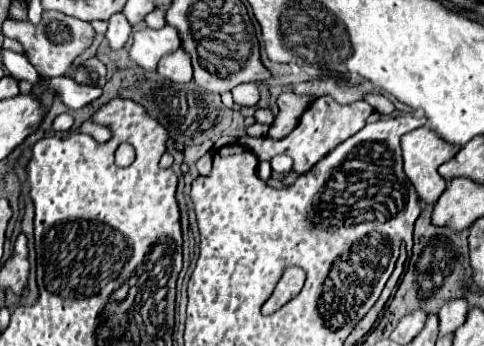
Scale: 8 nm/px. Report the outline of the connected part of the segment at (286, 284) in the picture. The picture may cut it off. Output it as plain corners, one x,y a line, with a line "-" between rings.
289,267
289,269
283,273
283,277
281,277
279,285
275,287
273,295
265,301
261,313
263,313
263,315
275,313
275,311
281,309
287,301
291,301
291,299
303,289
303,285
305,285
305,271
299,269
299,267

